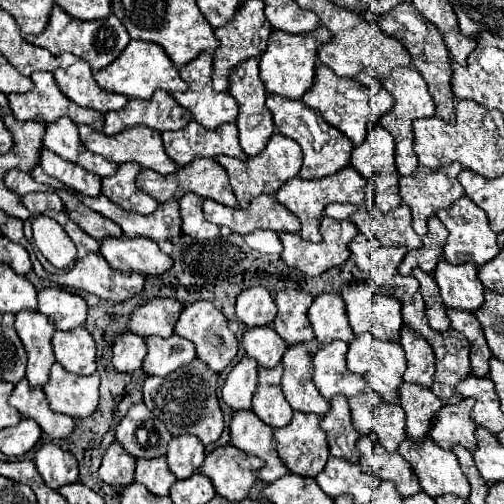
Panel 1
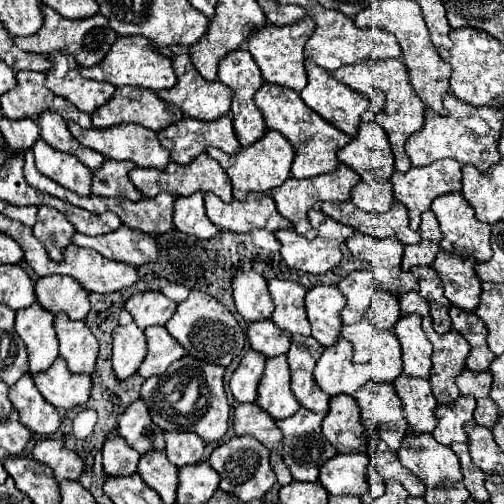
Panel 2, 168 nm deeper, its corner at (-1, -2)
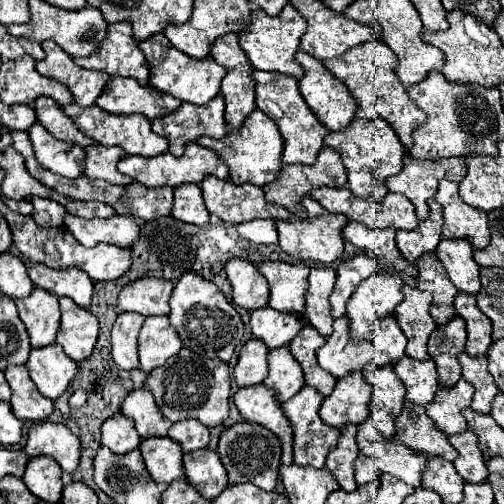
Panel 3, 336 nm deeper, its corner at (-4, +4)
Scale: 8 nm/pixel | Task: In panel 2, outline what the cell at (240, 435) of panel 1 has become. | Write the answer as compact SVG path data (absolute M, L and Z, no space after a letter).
M257 403L251 405L237 405L235 409L235 417L233 417L233 429L237 435L249 435L255 437L257 441L261 441L269 451L271 451L271 467L277 475L277 481L281 485L287 485L293 481L289 469L283 463L281 451L281 431L277 429L275 421L261 411L261 407Z

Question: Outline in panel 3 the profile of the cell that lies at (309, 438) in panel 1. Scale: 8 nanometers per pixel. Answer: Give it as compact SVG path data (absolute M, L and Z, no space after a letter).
M304 385L290 401L286 401L282 405L282 409L284 409L284 413L290 419L292 429L294 429L294 463L310 465L310 467L316 467L316 469L324 467L326 457L336 447L338 435L340 435L338 429L330 429L328 425L324 425L324 421L318 415L322 399L324 397L316 389L310 389L308 385Z

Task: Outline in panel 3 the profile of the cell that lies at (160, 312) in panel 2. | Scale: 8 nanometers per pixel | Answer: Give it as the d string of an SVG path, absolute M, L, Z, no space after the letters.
M142 277L122 287L118 295L120 311L134 311L144 317L148 315L168 315L168 297L172 293L172 281Z

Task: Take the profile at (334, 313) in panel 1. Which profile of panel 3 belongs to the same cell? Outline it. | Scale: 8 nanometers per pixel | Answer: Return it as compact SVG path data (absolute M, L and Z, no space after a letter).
M312 267L310 269L304 317L324 337L328 337L332 333L334 319L330 315L328 297L330 297L330 291L334 287L334 281L336 281L336 271L332 267Z

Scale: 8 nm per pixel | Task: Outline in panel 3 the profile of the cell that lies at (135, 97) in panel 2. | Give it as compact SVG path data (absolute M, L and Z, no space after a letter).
M110 77L96 105L108 113L130 115L142 113L150 121L172 113L180 101L150 85L138 85L132 77Z

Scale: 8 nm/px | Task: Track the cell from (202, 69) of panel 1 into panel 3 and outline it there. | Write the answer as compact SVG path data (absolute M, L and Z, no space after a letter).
M156 33L154 37L140 41L138 47L142 49L142 53L148 61L148 67L150 67L150 85L156 87L158 91L170 93L172 97L194 103L194 105L204 105L220 93L220 83L226 75L226 69L222 69L212 57L194 59L194 57L174 49L164 33Z

